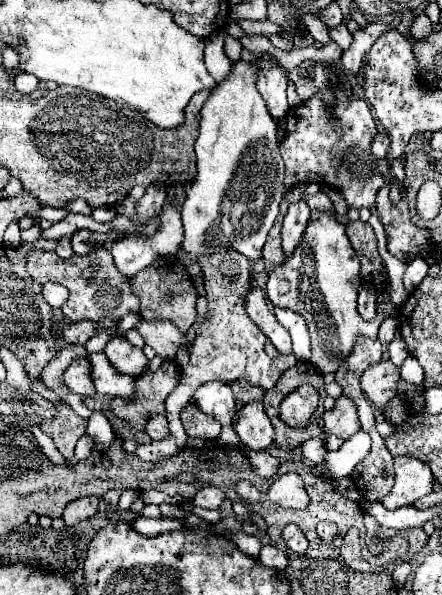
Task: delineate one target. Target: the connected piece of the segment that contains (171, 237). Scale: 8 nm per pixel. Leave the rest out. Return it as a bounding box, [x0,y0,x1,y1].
[112,203,184,279]

